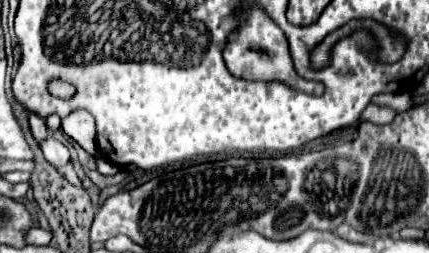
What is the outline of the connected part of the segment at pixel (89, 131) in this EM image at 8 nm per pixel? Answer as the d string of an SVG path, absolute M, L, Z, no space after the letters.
M75 110L67 118L63 118L61 130L91 156L99 154L99 148L95 142L95 118L89 116L87 110Z

